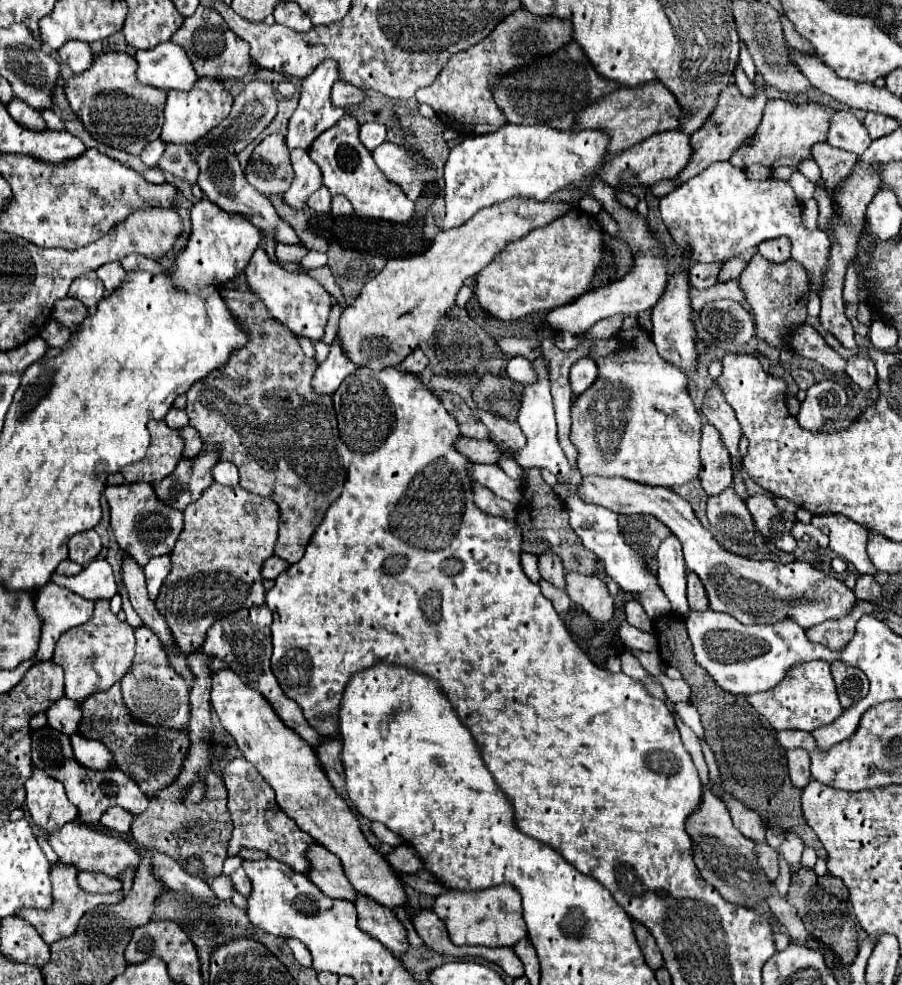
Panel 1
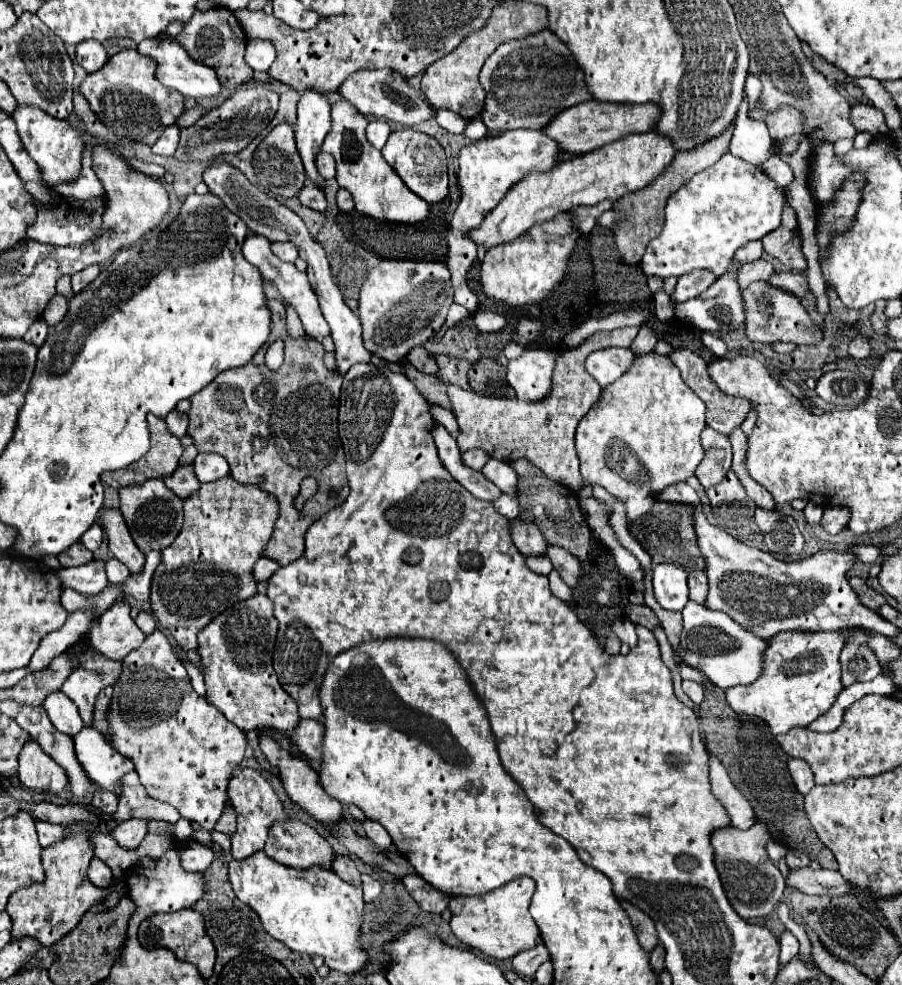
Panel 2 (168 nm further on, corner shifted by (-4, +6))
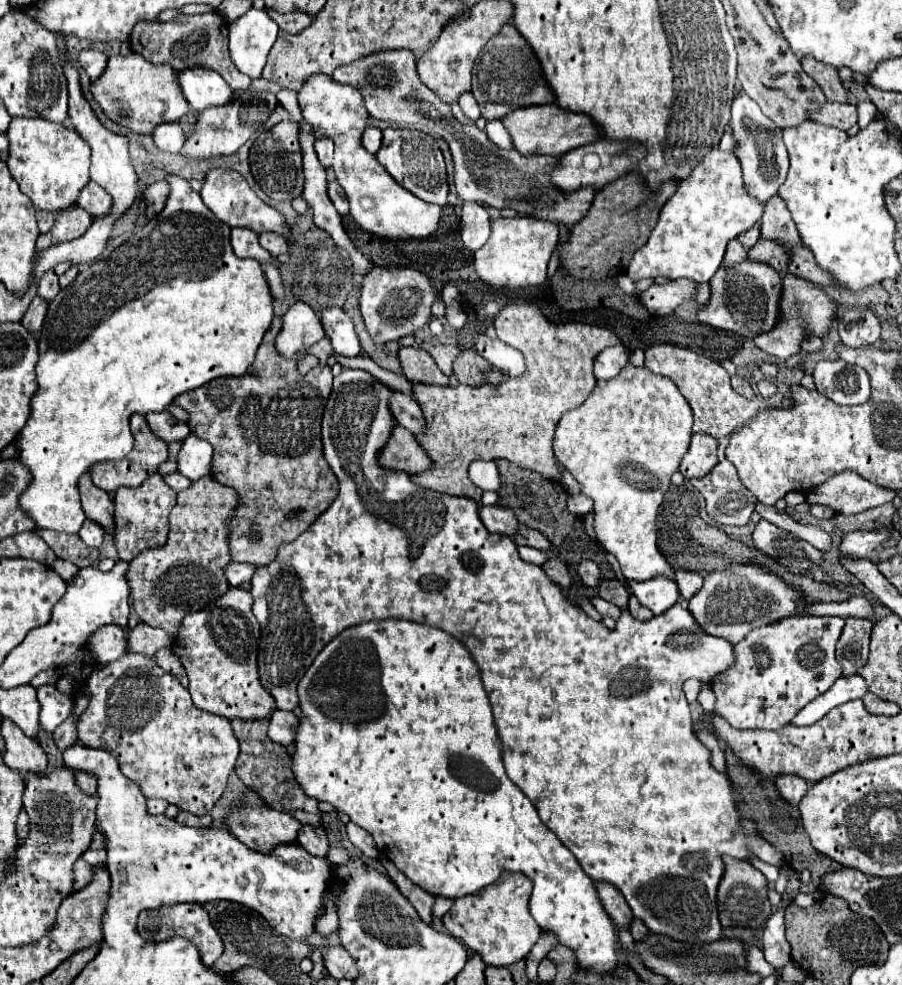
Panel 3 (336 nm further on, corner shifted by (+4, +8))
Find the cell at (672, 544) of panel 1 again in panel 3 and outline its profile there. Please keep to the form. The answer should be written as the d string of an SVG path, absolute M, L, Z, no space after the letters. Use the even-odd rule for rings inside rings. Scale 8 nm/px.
M664 576L650 578L648 582L628 582L628 586L640 604L650 608L654 614L662 614L678 602L676 582Z

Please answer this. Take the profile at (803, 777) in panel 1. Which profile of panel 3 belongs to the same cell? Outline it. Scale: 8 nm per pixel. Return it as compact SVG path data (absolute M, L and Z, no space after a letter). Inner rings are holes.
M780 774L780 778L776 778L776 788L780 790L780 794L784 796L786 802L790 802L792 806L798 806L798 802L802 800L802 796L808 790L808 784L794 774Z

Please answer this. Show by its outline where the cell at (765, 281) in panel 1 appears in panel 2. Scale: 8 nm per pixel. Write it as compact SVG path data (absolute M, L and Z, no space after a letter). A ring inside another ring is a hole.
M776 272L776 274L772 274L770 284L776 286L776 288L782 288L782 290L786 290L786 292L792 292L792 294L798 296L798 298L808 292L808 282L806 282L806 278L804 278L802 274L798 274L798 272L780 272L780 274Z

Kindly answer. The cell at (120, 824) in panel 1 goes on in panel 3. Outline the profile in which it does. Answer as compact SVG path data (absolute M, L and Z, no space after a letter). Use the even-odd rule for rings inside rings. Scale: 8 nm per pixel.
M76 772L76 782L80 786L80 790L88 796L94 796L96 794L96 778L92 774L86 774L86 772Z

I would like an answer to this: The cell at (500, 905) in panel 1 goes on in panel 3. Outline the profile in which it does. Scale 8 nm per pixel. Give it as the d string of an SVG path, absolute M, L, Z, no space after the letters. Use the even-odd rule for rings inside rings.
M504 872L494 884L480 892L454 900L454 906L444 916L444 926L454 938L464 942L466 948L476 952L490 966L508 966L524 960L542 934L540 926L528 912L530 892L532 882L526 876Z

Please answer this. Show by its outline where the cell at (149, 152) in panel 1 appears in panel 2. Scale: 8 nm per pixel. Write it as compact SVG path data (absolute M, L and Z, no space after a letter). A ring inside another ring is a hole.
M168 126L164 130L164 134L160 136L160 140L152 146L152 150L154 150L154 154L160 154L160 156L174 156L174 152L178 148L178 140L180 140L180 128Z

